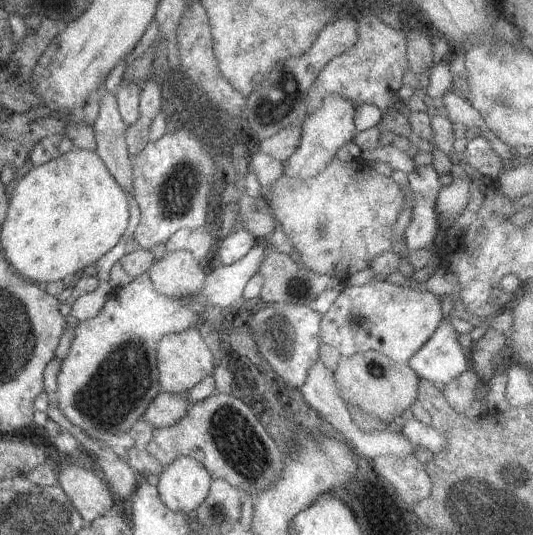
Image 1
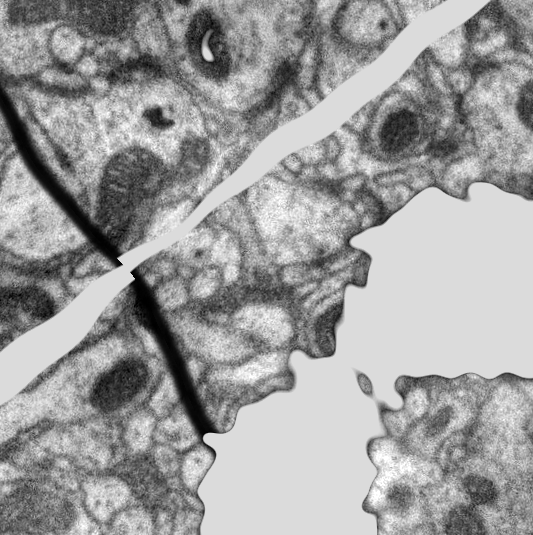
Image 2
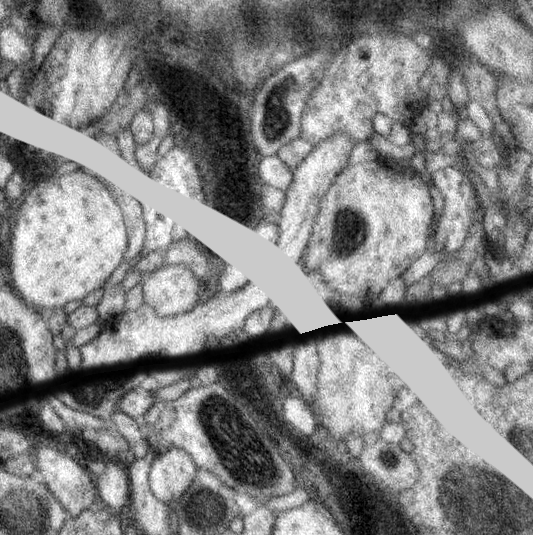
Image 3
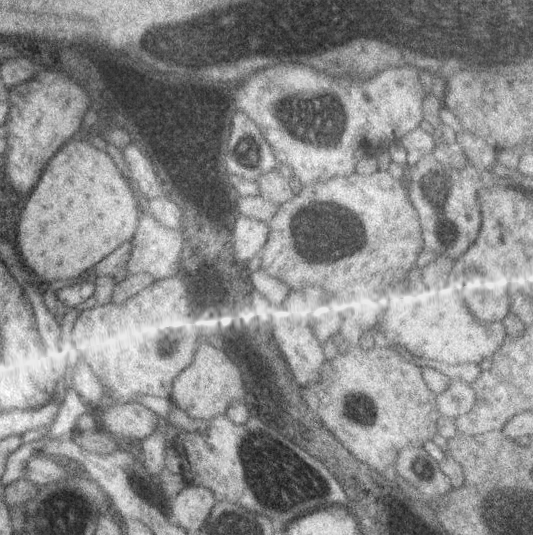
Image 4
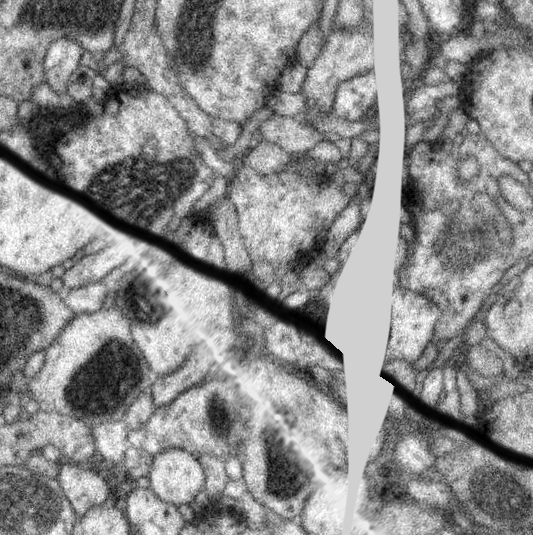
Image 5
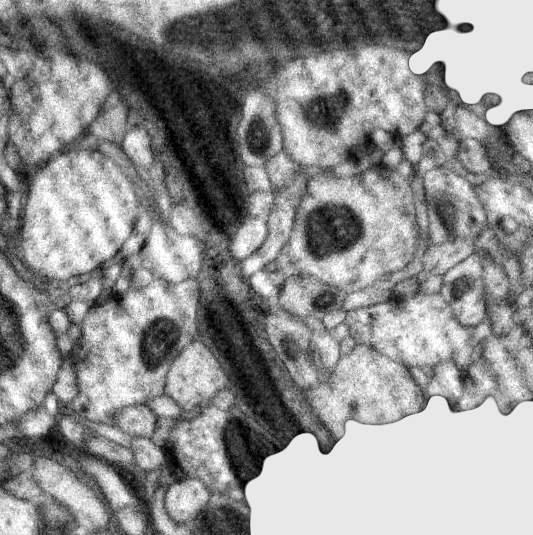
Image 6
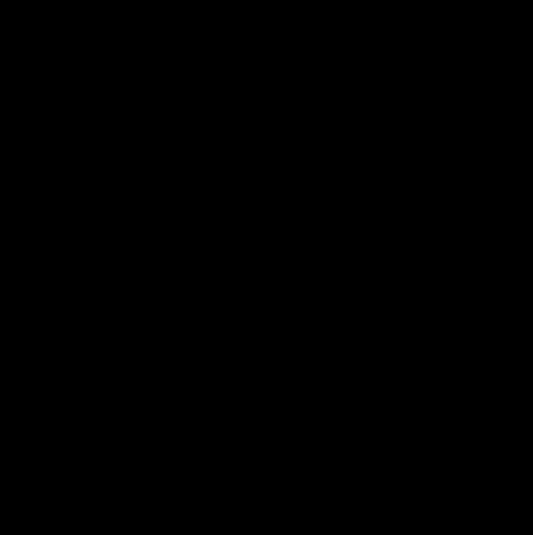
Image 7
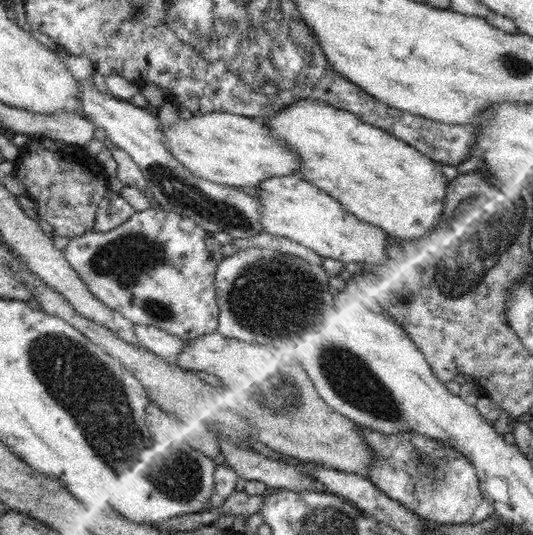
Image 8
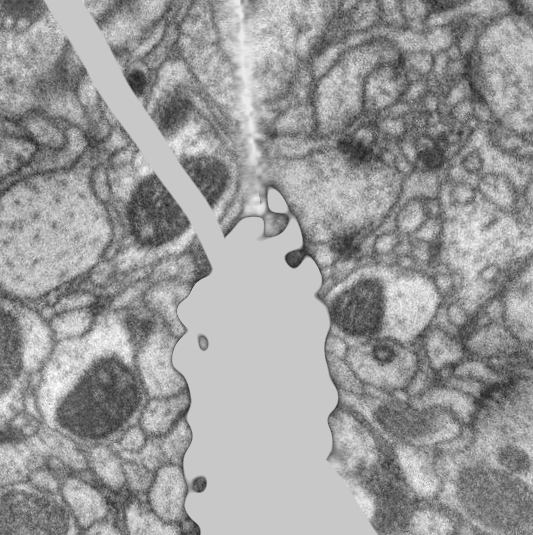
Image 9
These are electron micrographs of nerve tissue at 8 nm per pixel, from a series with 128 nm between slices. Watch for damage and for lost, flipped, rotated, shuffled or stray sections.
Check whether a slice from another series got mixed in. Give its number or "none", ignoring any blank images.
8

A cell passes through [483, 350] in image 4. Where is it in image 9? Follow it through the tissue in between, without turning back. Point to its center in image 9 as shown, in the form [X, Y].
[378, 303]

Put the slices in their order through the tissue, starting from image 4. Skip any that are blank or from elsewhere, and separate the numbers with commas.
4, 6, 3, 1, 9, 5, 2

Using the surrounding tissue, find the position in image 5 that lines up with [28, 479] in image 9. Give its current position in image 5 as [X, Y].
[27, 468]

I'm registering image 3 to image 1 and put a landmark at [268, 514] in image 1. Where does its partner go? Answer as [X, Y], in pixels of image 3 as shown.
[253, 507]

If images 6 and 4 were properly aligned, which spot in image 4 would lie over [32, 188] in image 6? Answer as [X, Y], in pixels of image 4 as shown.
[23, 189]

